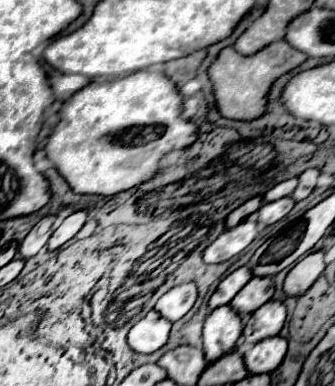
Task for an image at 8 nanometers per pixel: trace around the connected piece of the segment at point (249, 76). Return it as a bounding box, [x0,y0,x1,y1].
[208,39,306,119]

